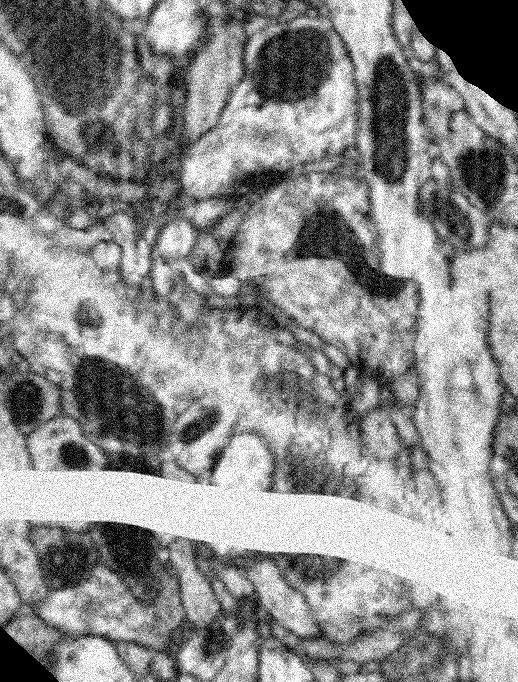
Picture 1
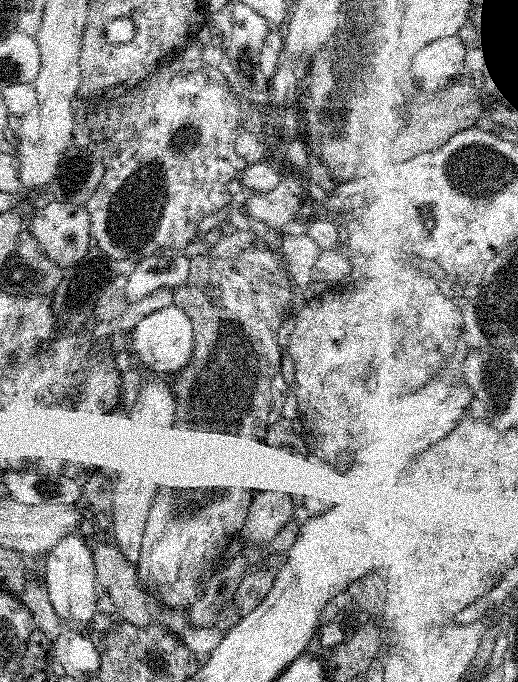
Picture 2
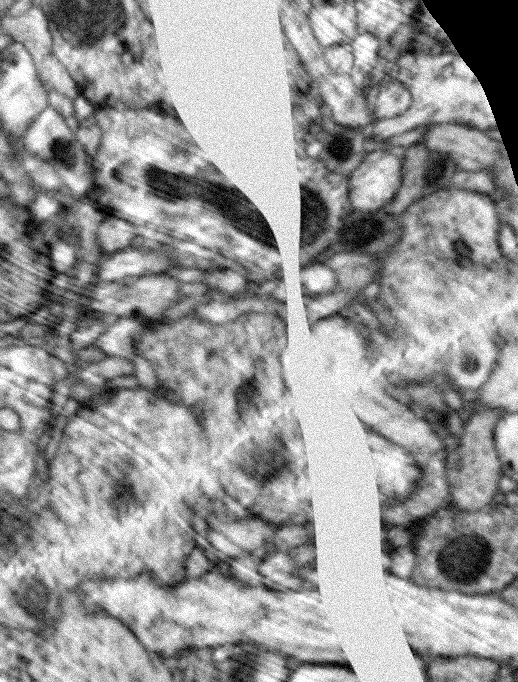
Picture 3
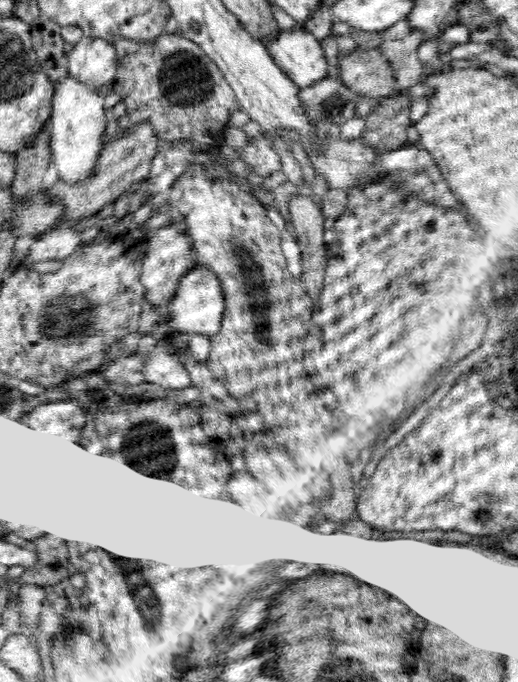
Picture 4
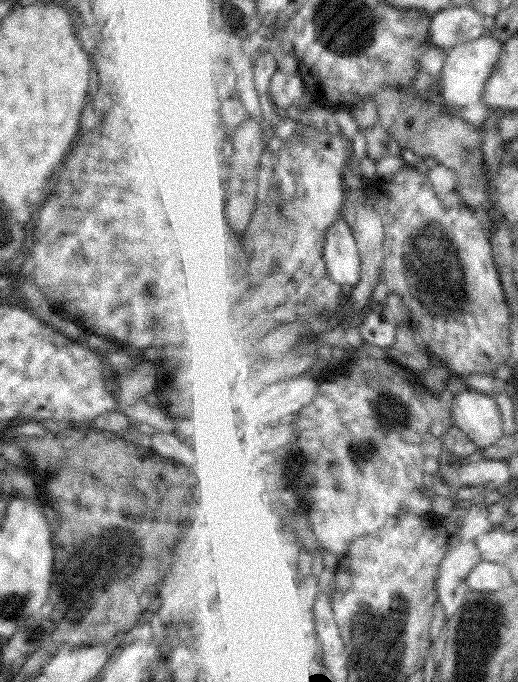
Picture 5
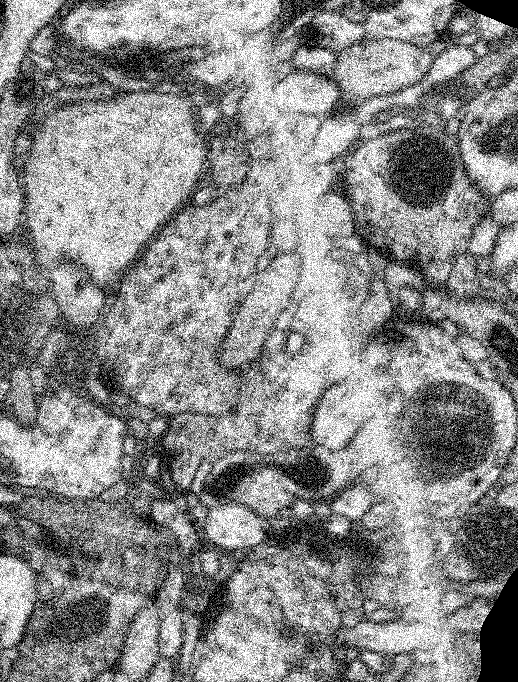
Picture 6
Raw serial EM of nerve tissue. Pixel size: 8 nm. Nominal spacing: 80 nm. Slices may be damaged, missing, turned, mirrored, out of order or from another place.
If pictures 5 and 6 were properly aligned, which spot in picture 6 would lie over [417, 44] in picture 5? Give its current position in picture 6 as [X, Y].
[474, 216]

